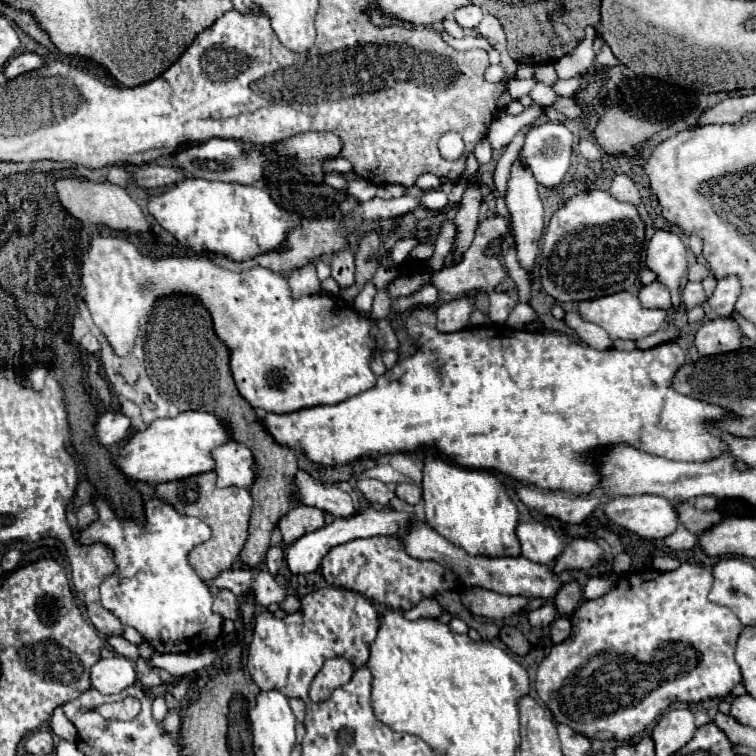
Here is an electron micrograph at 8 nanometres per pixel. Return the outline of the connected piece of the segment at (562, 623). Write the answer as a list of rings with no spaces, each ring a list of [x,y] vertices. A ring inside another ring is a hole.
[[[557,616],[555,622],[551,624],[551,640],[553,644],[559,644],[563,642],[565,638],[569,638],[571,634],[571,622],[567,616]]]

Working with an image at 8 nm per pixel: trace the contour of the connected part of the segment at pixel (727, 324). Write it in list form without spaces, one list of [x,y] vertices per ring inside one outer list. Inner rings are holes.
[[[733,318],[705,320],[697,334],[695,346],[701,356],[715,356],[719,352],[733,352],[741,346],[741,330]]]

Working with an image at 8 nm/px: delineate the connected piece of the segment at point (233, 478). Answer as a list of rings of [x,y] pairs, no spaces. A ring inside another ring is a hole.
[[[231,442],[213,450],[215,472],[217,472],[217,486],[237,486],[237,488],[251,488],[255,482],[255,460],[249,448],[243,444]]]

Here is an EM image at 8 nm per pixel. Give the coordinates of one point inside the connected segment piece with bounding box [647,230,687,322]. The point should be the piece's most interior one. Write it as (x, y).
(666, 255)

